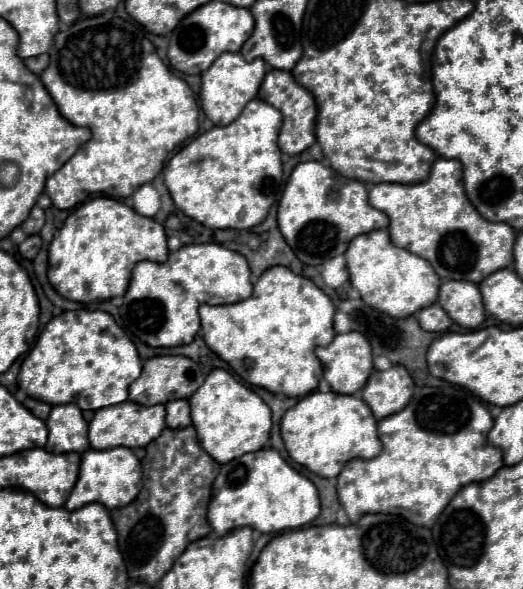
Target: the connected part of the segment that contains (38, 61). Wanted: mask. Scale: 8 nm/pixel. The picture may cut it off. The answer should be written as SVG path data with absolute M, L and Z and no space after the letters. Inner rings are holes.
M38 55L38 57L30 57L30 59L24 59L24 63L26 63L26 67L32 71L32 73L36 73L36 75L40 75L44 69L46 69L46 65L48 65L48 55Z

